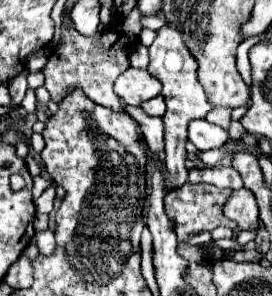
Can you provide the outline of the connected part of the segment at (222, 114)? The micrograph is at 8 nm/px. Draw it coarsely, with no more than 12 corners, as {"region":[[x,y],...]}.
{"region":[[214,108],[205,116],[210,123],[228,132],[230,108]]}

